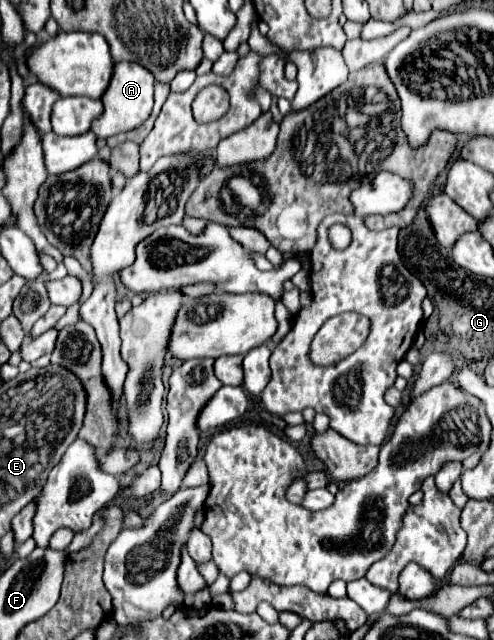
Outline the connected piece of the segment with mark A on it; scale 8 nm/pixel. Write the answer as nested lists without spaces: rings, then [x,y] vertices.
[[[128,61],[114,63],[114,73],[112,73],[110,85],[102,95],[104,111],[98,119],[92,121],[92,131],[96,133],[96,137],[108,139],[110,135],[130,131],[130,129],[142,125],[152,111],[152,103],[154,103],[152,91],[154,91],[154,77],[148,69],[142,69],[142,65],[128,63]]]

